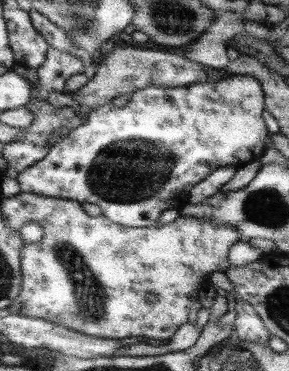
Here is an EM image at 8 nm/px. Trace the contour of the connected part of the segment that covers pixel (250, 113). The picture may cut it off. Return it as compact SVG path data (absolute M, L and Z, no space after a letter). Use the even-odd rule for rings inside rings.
M230 74L224 80L213 84L211 82L193 82L186 86L173 86L172 88L156 88L147 86L143 89L134 91L124 106L117 107L110 104L111 100L100 107L94 107L87 110L88 116L83 119L81 125L77 125L66 136L61 137L57 145L53 145L49 149L49 153L33 162L27 169L18 172L16 177L21 192L34 193L43 197L58 197L59 199L67 199L69 201L78 201L81 203L93 203L101 210L101 216L107 221L122 225L125 227L141 227L153 226L161 211L165 209L180 210L188 203L189 189L199 183L201 179L205 179L209 173L215 171L217 167L234 166L240 167L258 159L265 149L265 139L269 135L262 120L262 112L264 111L264 93L262 92L260 83L257 78L250 75Z

